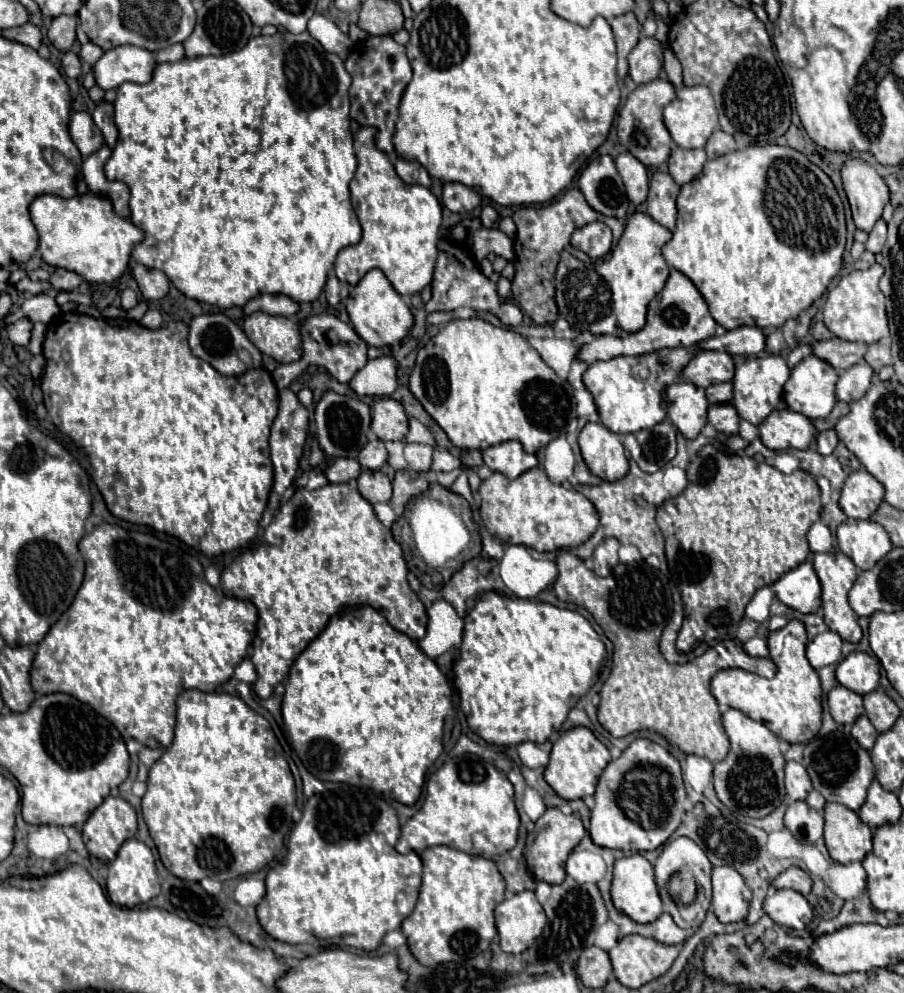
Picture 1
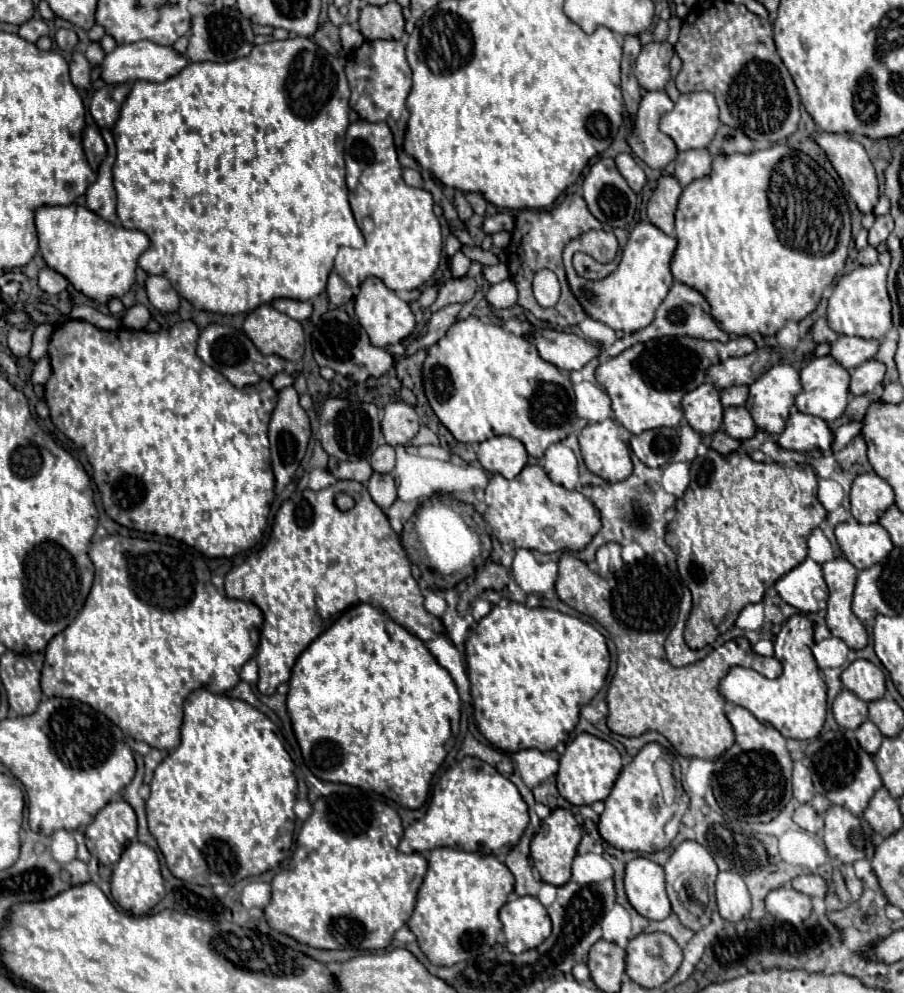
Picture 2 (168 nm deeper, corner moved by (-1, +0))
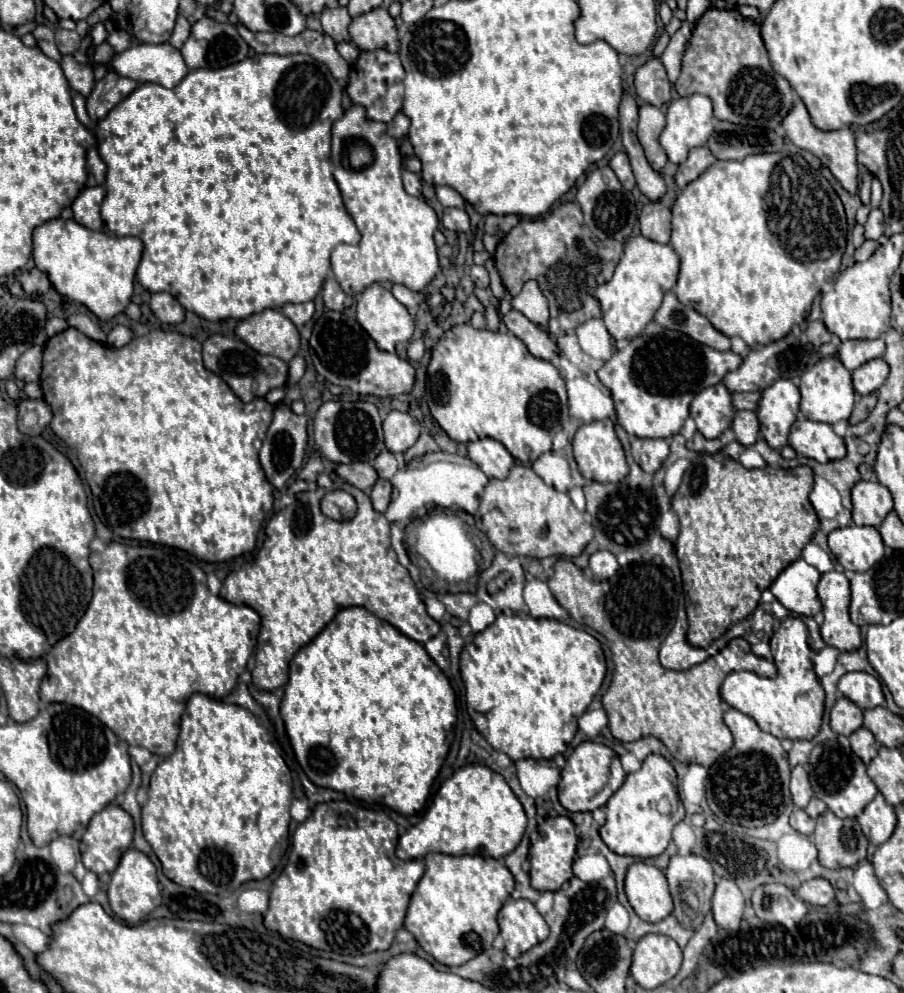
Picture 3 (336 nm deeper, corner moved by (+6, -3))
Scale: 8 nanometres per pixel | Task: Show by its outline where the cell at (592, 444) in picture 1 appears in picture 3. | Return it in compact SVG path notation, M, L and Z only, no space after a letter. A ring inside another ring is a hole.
M598 420L598 422L582 424L574 434L572 448L574 448L574 460L584 478L594 480L594 482L620 482L628 476L628 464L624 458L622 444L614 432L612 420Z

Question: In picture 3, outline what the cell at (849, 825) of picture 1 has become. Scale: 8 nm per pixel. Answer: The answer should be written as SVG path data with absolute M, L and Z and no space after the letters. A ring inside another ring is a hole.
M824 812L816 820L814 844L818 848L818 860L826 868L856 866L866 858L868 840L860 832L860 824L854 818L838 818L834 812Z

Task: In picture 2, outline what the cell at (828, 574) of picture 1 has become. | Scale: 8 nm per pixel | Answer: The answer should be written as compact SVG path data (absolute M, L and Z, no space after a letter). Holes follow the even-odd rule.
M839 557L823 565L823 577L829 587L827 627L831 635L845 641L851 649L863 649L867 645L867 631L851 611L857 569L845 557Z

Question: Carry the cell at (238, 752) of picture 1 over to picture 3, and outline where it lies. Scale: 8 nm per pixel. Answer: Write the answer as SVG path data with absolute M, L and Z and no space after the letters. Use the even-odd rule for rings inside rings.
M192 694L186 710L182 714L180 722L180 736L176 742L176 750L166 756L150 776L150 786L148 786L148 802L142 806L142 832L148 844L152 846L154 854L162 862L162 872L168 880L186 886L186 888L196 888L196 892L212 892L212 894L226 894L230 890L236 890L240 884L248 880L262 880L266 878L276 864L280 862L282 854L288 848L288 824L290 824L290 804L292 804L292 778L286 762L276 745L271 741L269 731L258 722L258 718L248 712L242 706L236 704L226 704L220 700L212 700L206 694Z

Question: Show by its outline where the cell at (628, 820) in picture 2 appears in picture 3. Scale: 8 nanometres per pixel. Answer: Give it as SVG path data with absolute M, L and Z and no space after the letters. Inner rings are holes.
M660 754L646 756L642 768L626 776L624 784L604 806L604 812L606 822L600 826L600 836L612 852L634 858L654 858L662 854L672 840L672 828L684 818L684 806L676 792L676 772L672 764ZM666 796L672 804L670 814L658 812L658 802Z

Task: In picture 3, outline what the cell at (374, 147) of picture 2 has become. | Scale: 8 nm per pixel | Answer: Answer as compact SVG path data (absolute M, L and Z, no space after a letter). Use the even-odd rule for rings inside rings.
M352 104L352 108L346 110L344 116L336 120L332 126L332 162L336 166L334 178L342 192L344 206L362 234L358 246L336 246L332 250L332 272L340 288L352 296L362 292L374 282L392 282L392 284L402 284L414 292L422 292L440 268L434 242L434 232L438 230L438 218L436 212L426 202L406 194L402 186L402 160L398 144L394 138L386 134L386 124L366 120L364 108Z

